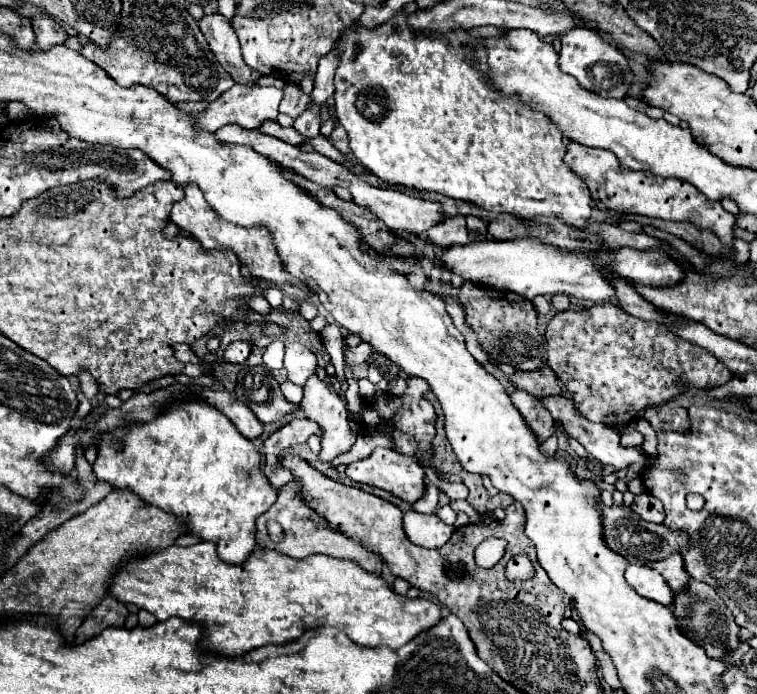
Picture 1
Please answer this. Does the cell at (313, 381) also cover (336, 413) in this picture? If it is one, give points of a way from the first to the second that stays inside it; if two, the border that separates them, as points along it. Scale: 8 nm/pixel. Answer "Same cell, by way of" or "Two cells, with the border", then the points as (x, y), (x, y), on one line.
Same cell, by way of (319, 411)

